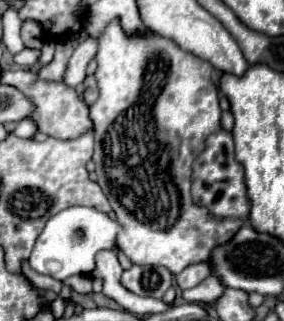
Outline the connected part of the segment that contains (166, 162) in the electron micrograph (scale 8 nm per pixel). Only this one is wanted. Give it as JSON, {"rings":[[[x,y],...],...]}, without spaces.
{"rings":[[[109,21],[109,25],[105,25],[105,29],[101,31],[101,35],[97,37],[97,71],[95,71],[95,79],[99,83],[99,97],[97,101],[89,107],[89,117],[93,121],[93,131],[95,131],[95,153],[93,153],[93,163],[95,163],[95,173],[97,173],[97,183],[101,185],[101,191],[107,195],[111,209],[117,215],[117,221],[121,225],[121,233],[117,235],[117,247],[131,259],[131,263],[135,265],[163,265],[167,267],[173,275],[177,275],[179,271],[183,271],[185,267],[199,263],[199,261],[209,261],[209,253],[215,245],[221,245],[225,241],[229,241],[233,237],[233,233],[237,233],[237,229],[245,223],[241,219],[231,221],[231,219],[209,219],[207,209],[205,207],[197,207],[191,201],[191,163],[193,159],[201,153],[203,143],[207,139],[207,135],[215,133],[221,129],[221,109],[219,109],[219,97],[217,97],[217,85],[213,81],[215,69],[209,61],[199,59],[197,55],[183,51],[175,41],[169,41],[167,37],[161,37],[159,33],[147,31],[143,35],[127,35],[121,27],[119,21]]]}

